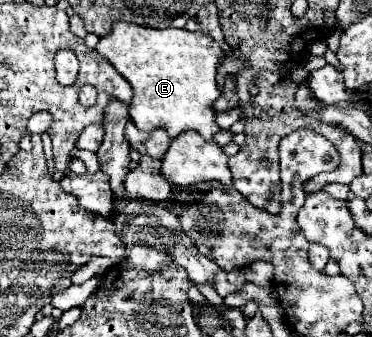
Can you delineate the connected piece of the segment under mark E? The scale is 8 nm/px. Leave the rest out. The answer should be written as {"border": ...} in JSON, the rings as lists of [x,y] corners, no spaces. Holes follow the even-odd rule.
{"border":[[[119,21],[113,25],[111,35],[99,39],[95,49],[131,83],[135,95],[129,107],[129,115],[137,129],[165,129],[171,139],[181,131],[195,129],[203,135],[205,141],[213,141],[215,133],[221,131],[215,121],[217,111],[213,105],[221,97],[217,73],[219,65],[225,59],[225,53],[209,35],[191,33],[187,29],[153,31],[151,27]],[[151,33],[163,33],[161,41],[165,41],[165,49],[153,47]]]}

